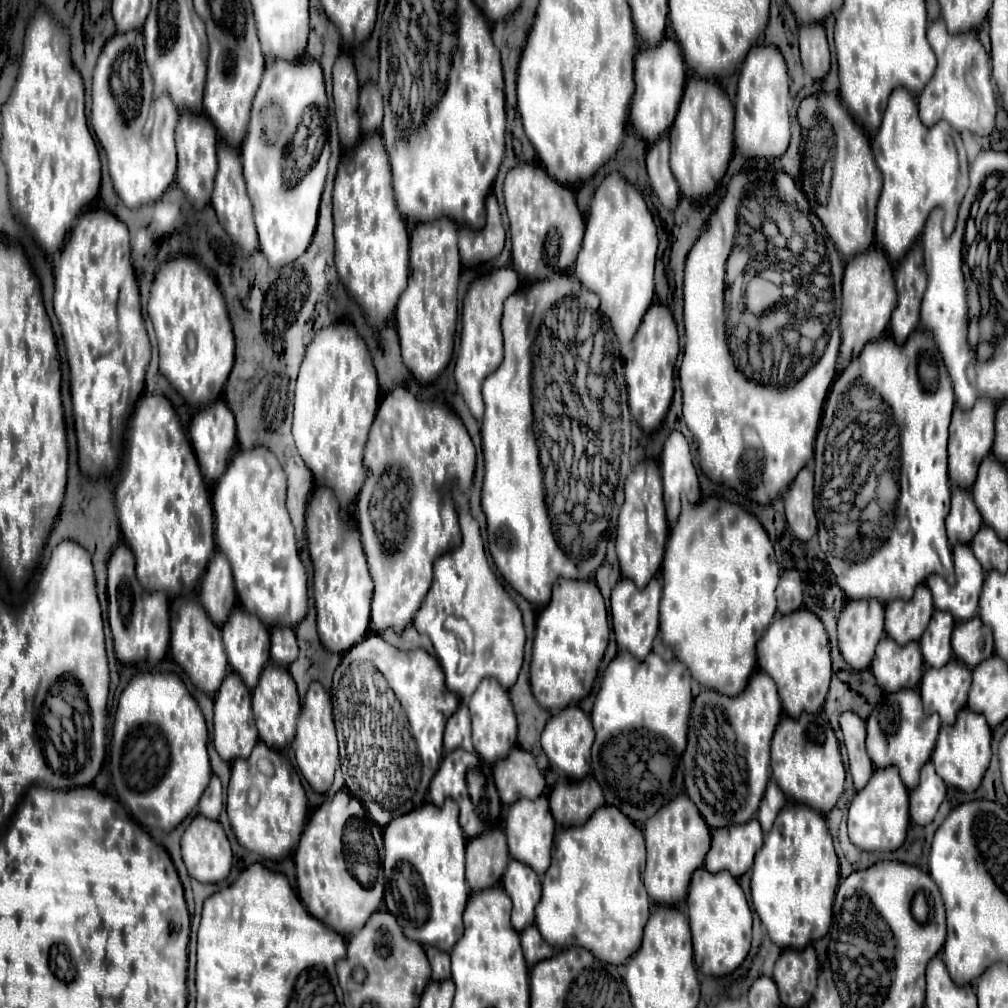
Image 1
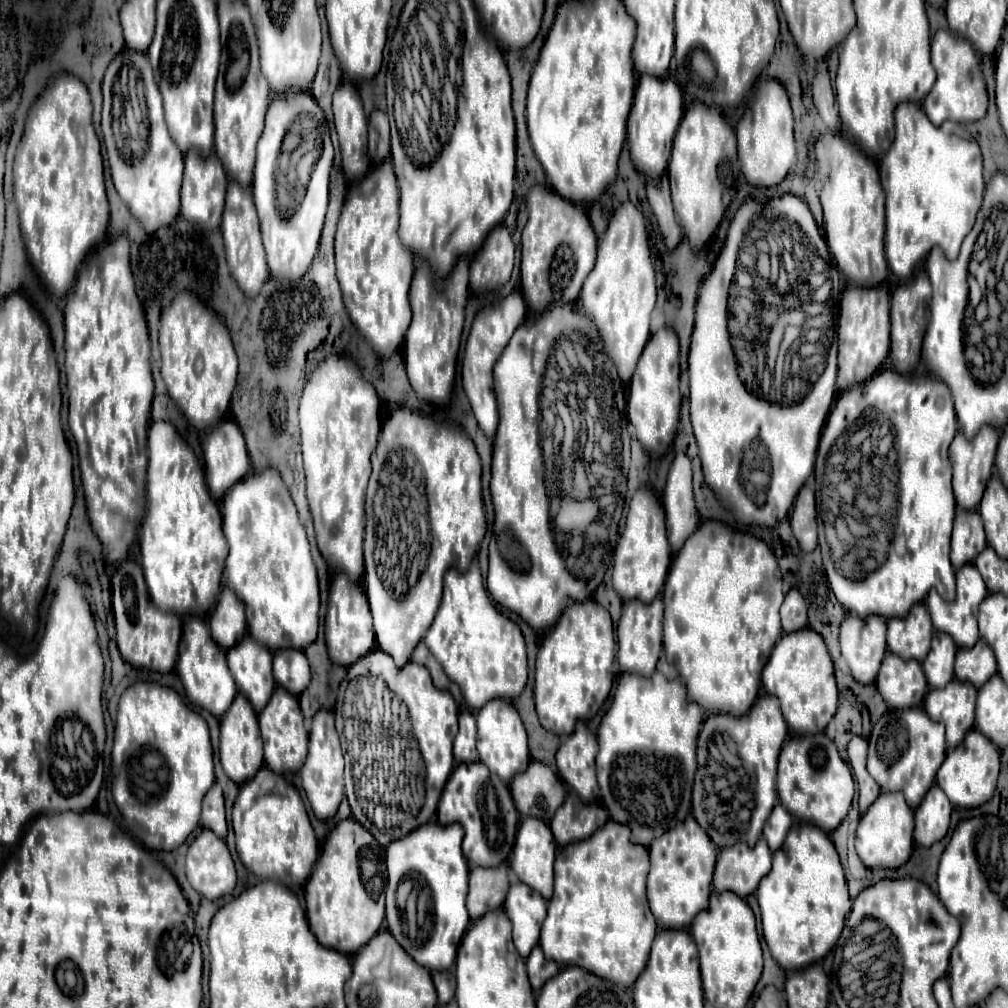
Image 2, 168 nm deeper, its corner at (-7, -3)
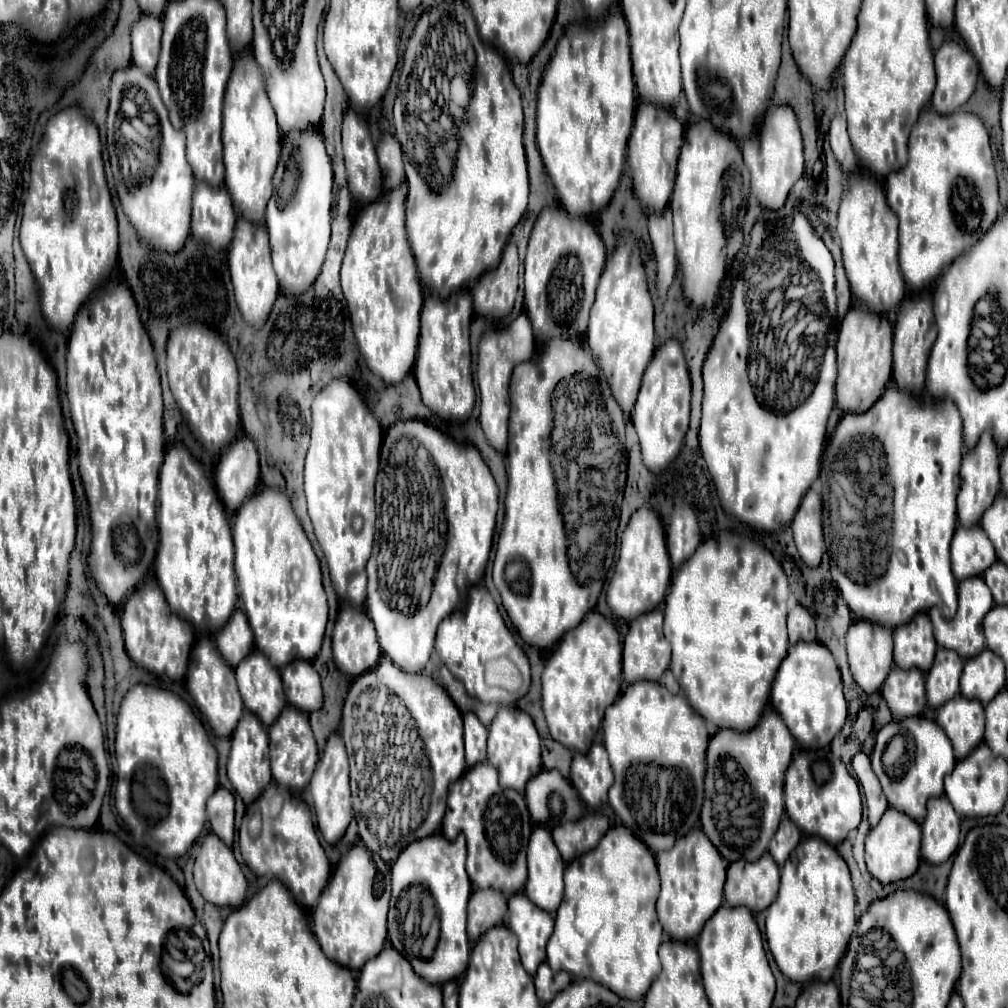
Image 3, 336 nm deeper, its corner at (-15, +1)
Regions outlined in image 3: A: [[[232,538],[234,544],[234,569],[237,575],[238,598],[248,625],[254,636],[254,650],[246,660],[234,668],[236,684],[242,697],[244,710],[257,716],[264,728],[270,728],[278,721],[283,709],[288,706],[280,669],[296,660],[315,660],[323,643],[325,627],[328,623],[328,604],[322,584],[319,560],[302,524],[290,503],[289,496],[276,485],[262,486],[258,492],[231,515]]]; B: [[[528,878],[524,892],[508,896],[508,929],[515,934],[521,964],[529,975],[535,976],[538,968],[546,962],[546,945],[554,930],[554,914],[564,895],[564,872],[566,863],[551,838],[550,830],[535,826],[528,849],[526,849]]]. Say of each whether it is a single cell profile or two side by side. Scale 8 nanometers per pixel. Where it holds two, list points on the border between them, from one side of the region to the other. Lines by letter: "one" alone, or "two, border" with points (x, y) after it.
A: two, border (254, 649), (259, 650), (266, 657), (267, 661), (279, 670)
B: two, border (524, 892), (533, 904), (553, 914)

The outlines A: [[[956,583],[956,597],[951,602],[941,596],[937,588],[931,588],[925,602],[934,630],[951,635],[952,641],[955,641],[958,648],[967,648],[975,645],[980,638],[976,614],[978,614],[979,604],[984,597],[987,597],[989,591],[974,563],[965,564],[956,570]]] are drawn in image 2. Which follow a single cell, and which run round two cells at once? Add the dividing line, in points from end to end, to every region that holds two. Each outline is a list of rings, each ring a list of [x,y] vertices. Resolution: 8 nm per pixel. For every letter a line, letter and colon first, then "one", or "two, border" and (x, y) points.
A: one

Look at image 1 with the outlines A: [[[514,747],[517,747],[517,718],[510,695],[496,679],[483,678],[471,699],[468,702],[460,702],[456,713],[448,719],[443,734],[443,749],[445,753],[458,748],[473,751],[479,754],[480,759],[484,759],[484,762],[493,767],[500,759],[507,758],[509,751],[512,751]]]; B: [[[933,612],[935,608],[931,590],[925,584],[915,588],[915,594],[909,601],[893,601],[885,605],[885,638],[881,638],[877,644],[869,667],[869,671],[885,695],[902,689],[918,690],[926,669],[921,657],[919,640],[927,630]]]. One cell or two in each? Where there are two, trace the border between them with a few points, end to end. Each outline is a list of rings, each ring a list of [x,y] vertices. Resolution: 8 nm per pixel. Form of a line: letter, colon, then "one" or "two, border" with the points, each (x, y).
A: two, border (467, 702), (466, 707), (470, 717), (470, 737), (474, 751)
B: two, border (885, 637), (890, 637), (901, 645), (909, 641), (918, 642)

